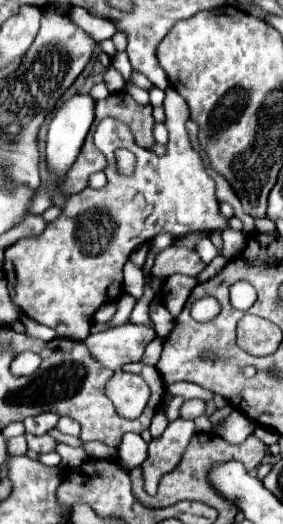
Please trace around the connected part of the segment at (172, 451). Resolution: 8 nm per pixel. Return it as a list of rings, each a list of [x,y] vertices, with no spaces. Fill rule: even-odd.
[[[175,419],[169,423],[165,433],[149,443],[149,459],[143,465],[147,493],[155,493],[159,477],[173,471],[195,433],[195,423],[187,419]]]

